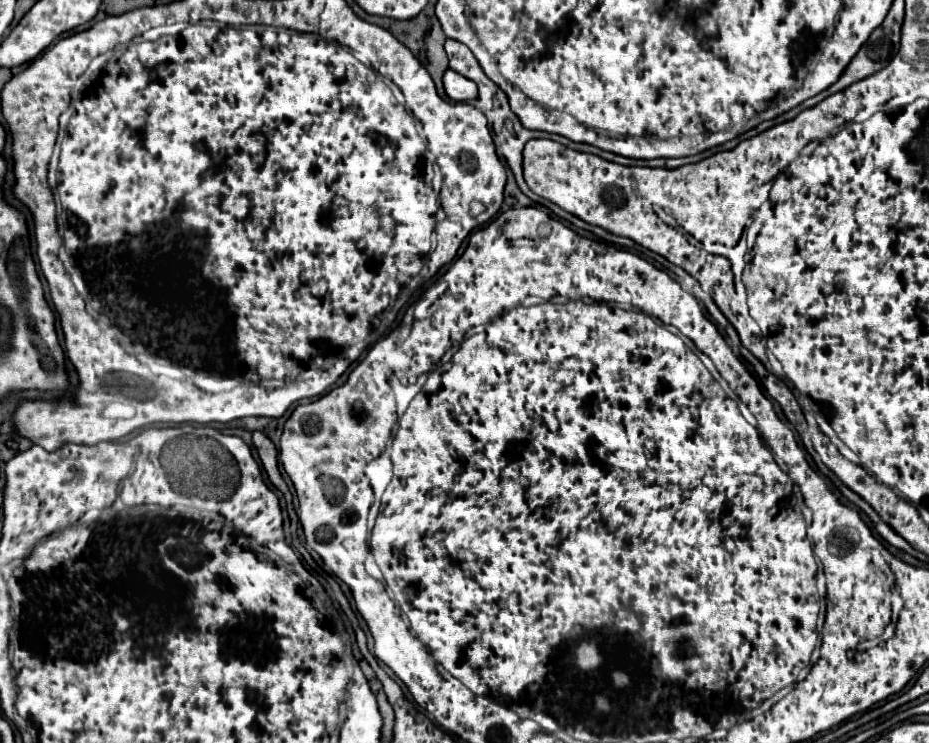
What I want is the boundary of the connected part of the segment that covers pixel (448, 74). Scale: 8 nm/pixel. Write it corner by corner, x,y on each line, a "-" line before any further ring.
447,69
443,75
443,87
445,93
449,95
451,101
457,103
471,103
473,99
477,99
477,85
469,79
465,79
463,75
455,73
453,69

